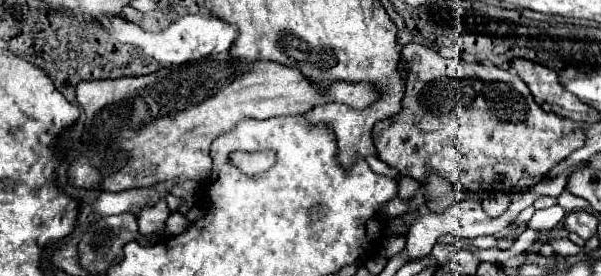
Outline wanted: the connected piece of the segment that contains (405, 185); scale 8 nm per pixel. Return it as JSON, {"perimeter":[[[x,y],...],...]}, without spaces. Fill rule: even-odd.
{"perimeter":[[[399,178],[399,198],[403,198],[403,200],[409,200],[409,198],[413,198],[417,192],[419,192],[419,182],[415,182],[413,178]]]}

